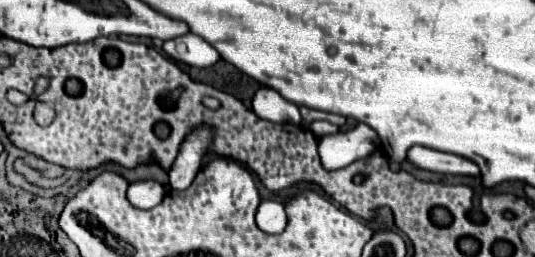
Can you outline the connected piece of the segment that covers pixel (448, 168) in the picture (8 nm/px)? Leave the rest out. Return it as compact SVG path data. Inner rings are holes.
M413 146L407 152L407 162L421 170L437 172L437 174L455 174L455 176L477 176L479 168L475 162L457 156L457 154L447 154L439 150L431 150L425 146Z

